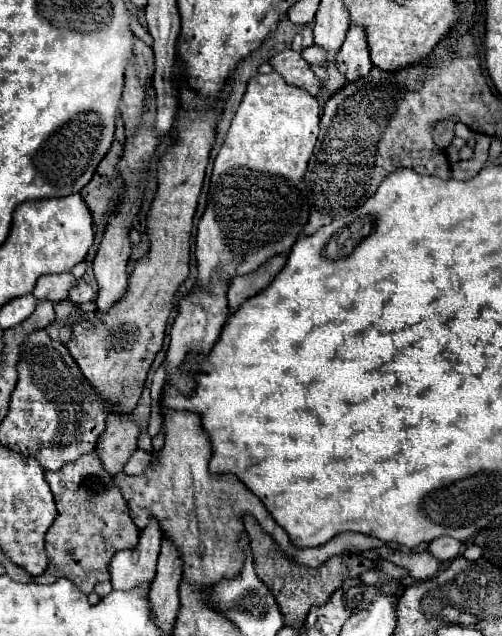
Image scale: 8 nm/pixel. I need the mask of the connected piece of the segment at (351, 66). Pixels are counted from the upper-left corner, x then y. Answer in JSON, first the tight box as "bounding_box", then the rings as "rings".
{"bounding_box":[338,23,372,83],"rings":[[[352,23],[348,27],[344,45],[338,53],[338,69],[342,69],[342,75],[346,77],[348,83],[366,77],[370,73],[372,61],[366,43],[366,29],[362,25]]]}

